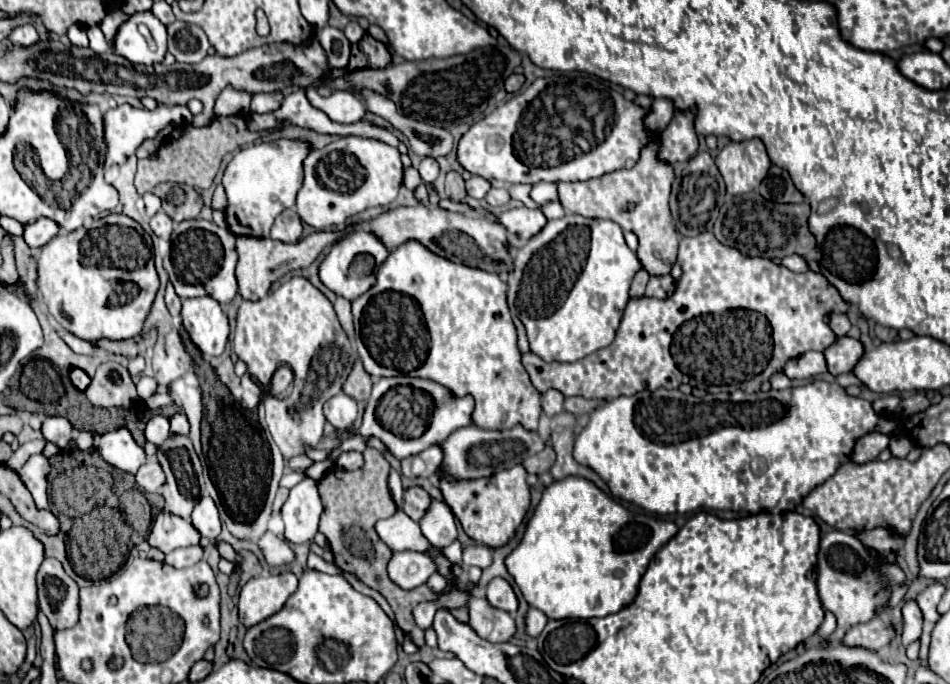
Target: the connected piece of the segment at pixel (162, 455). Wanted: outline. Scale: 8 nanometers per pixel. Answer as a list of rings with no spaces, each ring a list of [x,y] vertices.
[[[170,436],[160,448],[158,448],[158,462],[164,468],[166,474],[166,484],[162,486],[160,494],[166,500],[166,510],[172,514],[178,514],[180,518],[190,520],[190,514],[194,510],[194,506],[200,500],[200,490],[198,490],[198,468],[200,468],[200,460],[198,454],[194,452],[192,440],[188,436]]]

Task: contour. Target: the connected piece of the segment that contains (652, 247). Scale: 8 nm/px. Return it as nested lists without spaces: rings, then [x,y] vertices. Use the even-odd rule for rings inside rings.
[[[656,142],[642,150],[640,162],[630,170],[616,170],[586,182],[558,182],[558,196],[566,210],[588,218],[608,218],[618,222],[624,230],[638,234],[638,258],[652,276],[670,274],[676,264],[678,236],[670,220],[668,196],[672,184],[672,166],[656,160]]]

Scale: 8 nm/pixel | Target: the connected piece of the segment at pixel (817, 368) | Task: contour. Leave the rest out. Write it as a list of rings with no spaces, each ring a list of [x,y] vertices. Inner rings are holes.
[[[806,352],[790,362],[786,362],[784,366],[784,374],[790,378],[790,380],[806,380],[806,378],[812,378],[812,376],[818,376],[818,374],[824,374],[828,372],[826,368],[826,358],[822,352]]]

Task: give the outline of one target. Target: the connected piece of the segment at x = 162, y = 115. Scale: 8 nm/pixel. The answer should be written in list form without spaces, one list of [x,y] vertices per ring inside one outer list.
[[[122,104],[118,108],[110,108],[102,116],[104,120],[104,142],[106,142],[106,168],[112,164],[124,164],[128,156],[136,152],[136,148],[146,140],[154,138],[166,124],[190,124],[192,122],[192,112],[188,110],[186,104],[182,106],[158,106],[156,110],[144,110],[144,108],[134,108],[130,104]]]

